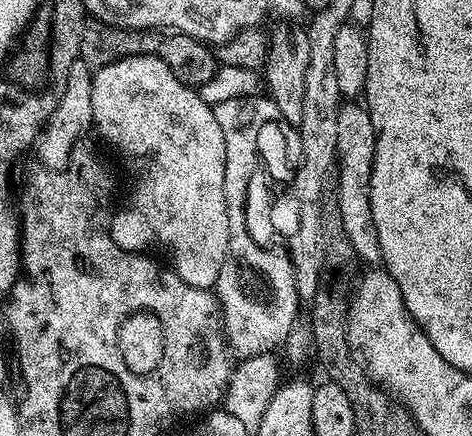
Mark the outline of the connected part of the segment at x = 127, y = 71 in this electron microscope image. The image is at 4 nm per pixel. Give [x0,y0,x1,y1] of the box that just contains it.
[92,53,230,290]

